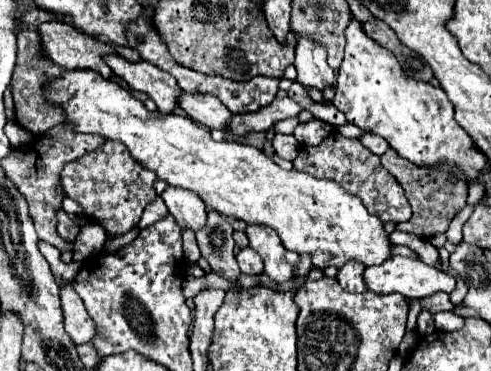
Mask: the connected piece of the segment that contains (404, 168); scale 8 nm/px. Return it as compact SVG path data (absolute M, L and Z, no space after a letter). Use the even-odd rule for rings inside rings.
M390 148L380 156L380 160L382 160L382 166L402 184L406 198L412 206L412 218L408 222L396 224L396 230L408 232L408 234L422 238L422 240L428 240L434 234L446 232L452 218L466 206L466 200L468 200L466 178L458 178L458 170L452 170L446 164L428 166L428 168L426 166L414 166L412 162L398 158L398 154L394 154L394 150L390 150Z

